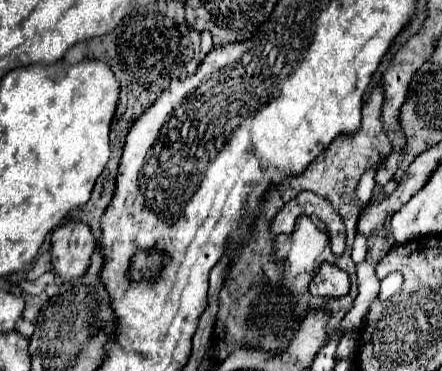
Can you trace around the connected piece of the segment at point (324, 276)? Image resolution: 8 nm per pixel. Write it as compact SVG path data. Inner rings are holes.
M322 264L318 274L310 282L310 294L326 300L340 298L350 291L350 279L346 272L332 264Z

